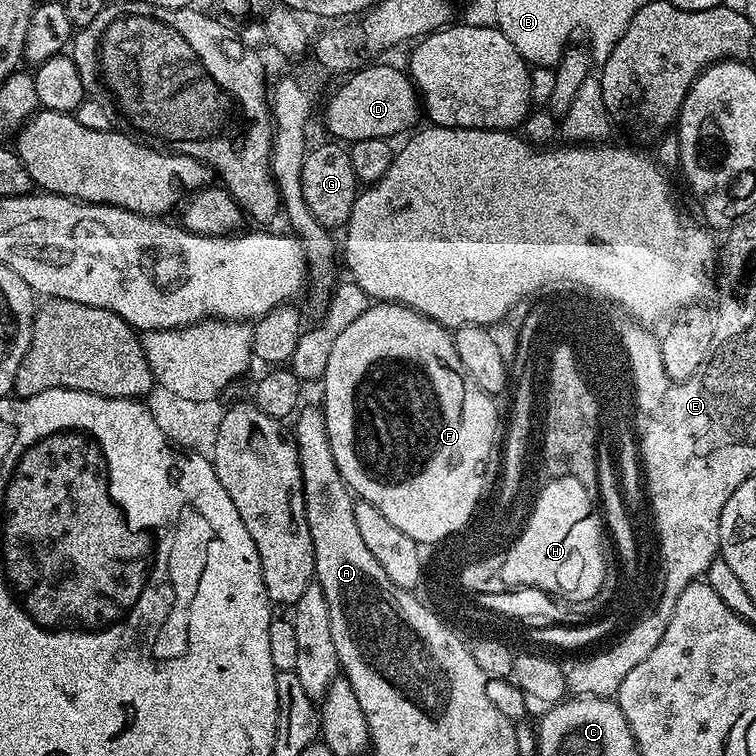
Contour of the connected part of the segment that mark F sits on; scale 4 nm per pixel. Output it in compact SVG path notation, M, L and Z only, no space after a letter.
M372 302L364 314L359 315L342 334L338 335L322 379L324 386L324 404L322 411L326 422L326 434L330 442L330 450L334 454L336 468L342 474L345 484L352 489L359 499L370 502L370 506L378 506L402 534L410 534L421 546L434 546L438 542L436 536L444 536L444 532L452 532L452 528L460 528L468 512L472 512L472 504L476 504L476 496L480 496L480 488L484 488L484 472L494 467L492 455L497 455L502 444L502 428L500 432L500 412L496 409L497 401L487 396L483 390L466 374L466 366L458 359L458 350L454 350L453 333L444 325L434 322L421 312L415 312L404 304L391 302Z

